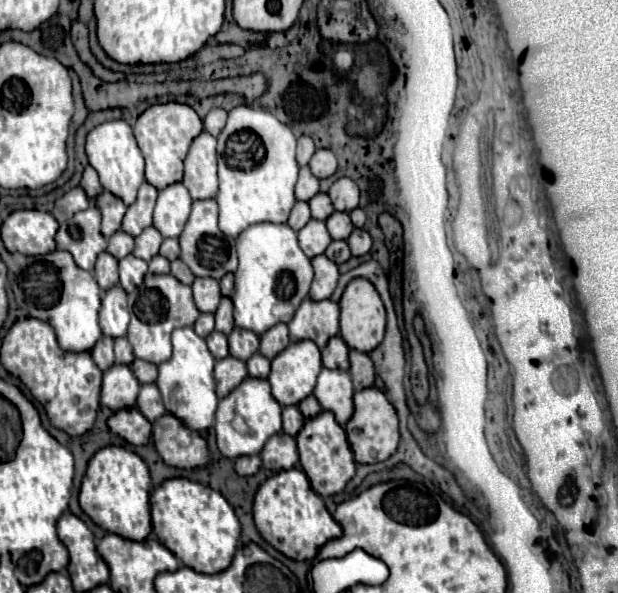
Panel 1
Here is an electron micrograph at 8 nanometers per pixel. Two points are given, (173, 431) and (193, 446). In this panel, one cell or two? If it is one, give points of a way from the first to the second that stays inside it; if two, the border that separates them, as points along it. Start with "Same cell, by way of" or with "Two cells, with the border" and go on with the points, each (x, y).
Same cell, by way of (165, 440), (175, 451), (189, 463)

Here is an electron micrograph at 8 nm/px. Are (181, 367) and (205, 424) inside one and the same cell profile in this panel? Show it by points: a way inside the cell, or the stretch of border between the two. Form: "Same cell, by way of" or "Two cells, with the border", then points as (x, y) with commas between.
Same cell, by way of (193, 396)

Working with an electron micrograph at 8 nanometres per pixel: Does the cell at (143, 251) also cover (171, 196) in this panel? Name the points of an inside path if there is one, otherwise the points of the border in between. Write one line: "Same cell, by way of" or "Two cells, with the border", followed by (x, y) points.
Two cells, with the border (153, 226), (156, 227), (158, 231), (160, 231), (163, 238)

